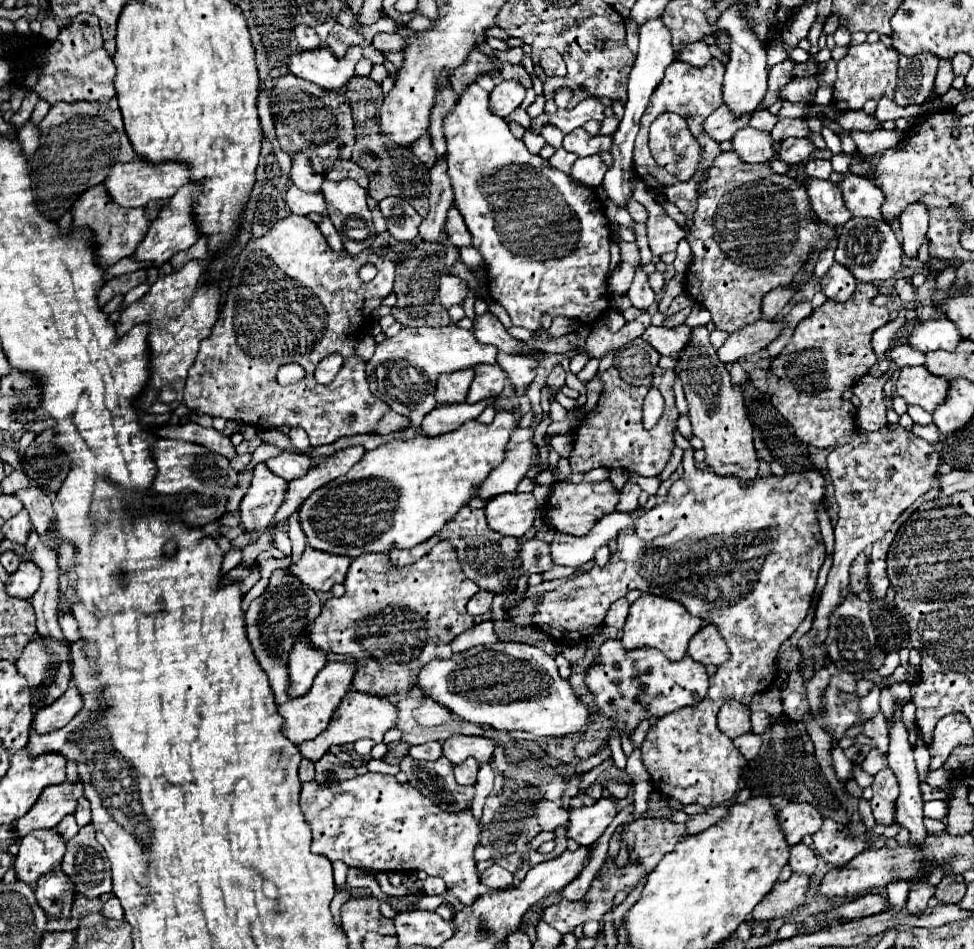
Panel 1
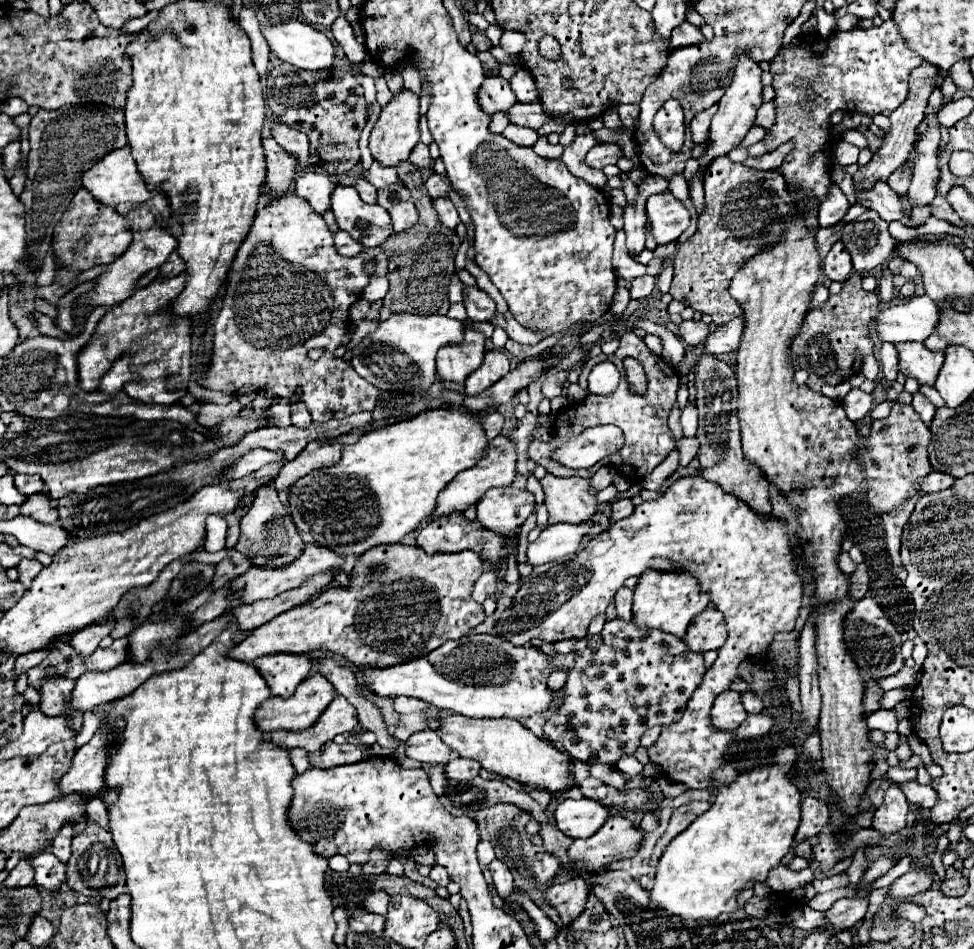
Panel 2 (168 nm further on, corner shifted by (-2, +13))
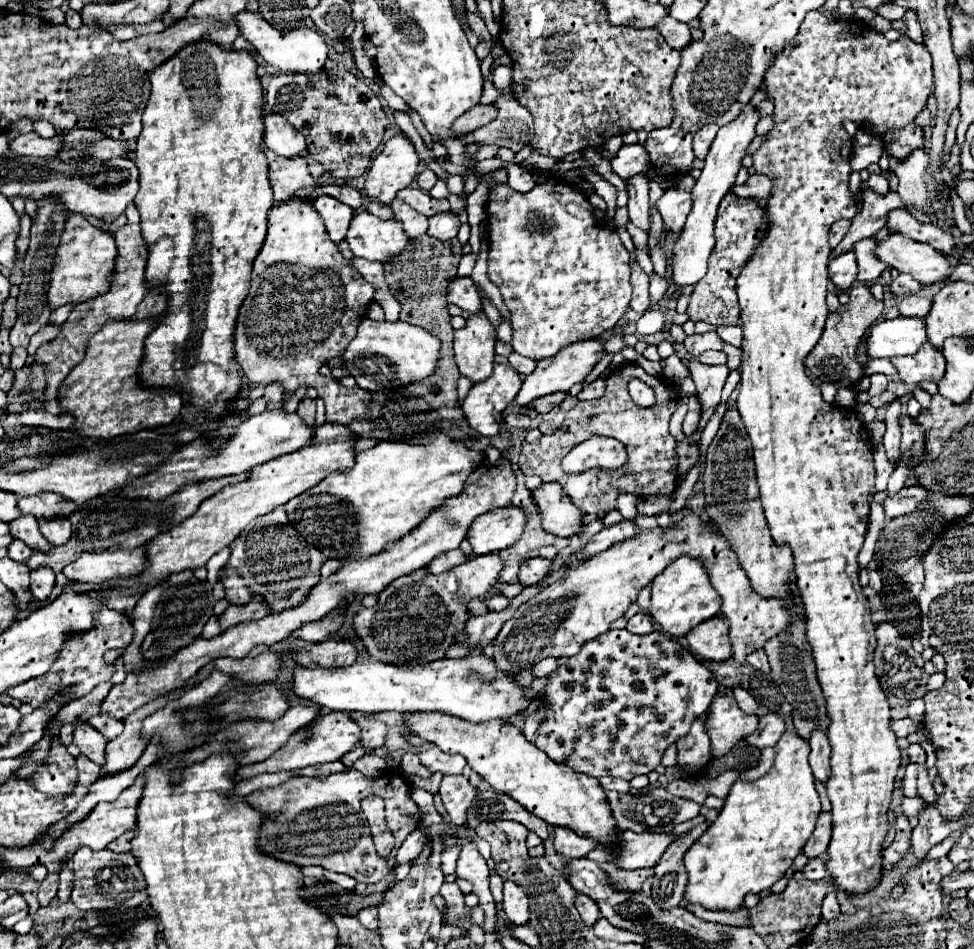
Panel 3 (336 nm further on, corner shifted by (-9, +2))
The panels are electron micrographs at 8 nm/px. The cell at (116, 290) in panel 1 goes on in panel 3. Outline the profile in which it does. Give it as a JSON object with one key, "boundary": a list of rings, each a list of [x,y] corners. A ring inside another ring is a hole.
{"boundary":[[[47,323],[45,327],[41,327],[33,337],[31,337],[31,343],[29,343],[29,347],[27,347],[27,351],[33,355],[43,343],[47,343],[47,341],[51,341],[51,339],[55,339],[57,335],[59,335],[59,331],[61,331],[63,325],[53,325],[53,323]]]}

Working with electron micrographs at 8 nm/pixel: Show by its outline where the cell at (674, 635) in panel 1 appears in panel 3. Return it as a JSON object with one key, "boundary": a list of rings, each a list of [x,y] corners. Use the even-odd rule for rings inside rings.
{"boundary":[[[687,555],[675,559],[659,573],[651,583],[651,607],[649,613],[655,623],[661,625],[661,631],[671,637],[685,637],[695,625],[711,619],[719,613],[721,597],[709,581],[707,571],[703,569],[701,561],[691,559]]]}

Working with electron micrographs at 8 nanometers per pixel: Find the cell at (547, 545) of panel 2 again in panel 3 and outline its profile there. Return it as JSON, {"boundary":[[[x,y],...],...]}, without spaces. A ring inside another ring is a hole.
{"boundary":[[[531,557],[527,559],[519,569],[519,583],[529,587],[541,583],[555,567],[557,559],[545,559],[545,557]]]}

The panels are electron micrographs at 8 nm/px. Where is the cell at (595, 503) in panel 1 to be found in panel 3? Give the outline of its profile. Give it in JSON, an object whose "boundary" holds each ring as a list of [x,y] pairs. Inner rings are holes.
{"boundary":[[[543,483],[533,491],[533,499],[543,517],[543,529],[557,537],[571,537],[583,529],[583,511],[563,493],[559,483]]]}

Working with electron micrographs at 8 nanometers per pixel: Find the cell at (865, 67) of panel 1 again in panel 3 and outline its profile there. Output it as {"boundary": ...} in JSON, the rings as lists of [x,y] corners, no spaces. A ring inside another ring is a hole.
{"boundary":[[[811,11],[803,23],[801,29],[795,37],[795,41],[787,43],[787,47],[783,49],[781,55],[777,55],[775,63],[767,69],[763,85],[767,87],[767,97],[775,99],[775,125],[769,131],[767,139],[763,141],[763,145],[753,153],[753,167],[757,173],[763,175],[771,175],[775,177],[775,187],[771,191],[769,201],[765,203],[767,211],[769,211],[769,233],[767,237],[761,241],[761,245],[757,247],[757,251],[751,255],[749,263],[743,267],[741,275],[737,277],[737,295],[739,295],[739,307],[741,307],[741,327],[743,327],[743,361],[741,361],[741,387],[739,387],[739,397],[737,397],[737,407],[741,413],[741,419],[747,427],[749,439],[753,443],[753,461],[755,461],[755,471],[757,471],[757,485],[761,491],[761,503],[765,509],[765,517],[771,529],[771,537],[775,539],[775,543],[787,543],[793,551],[795,557],[795,573],[797,573],[797,587],[801,591],[803,597],[803,605],[805,605],[805,613],[807,613],[807,641],[813,647],[813,661],[817,667],[817,679],[819,685],[823,689],[825,701],[827,701],[827,715],[829,715],[829,727],[827,727],[827,735],[829,735],[829,743],[831,743],[831,775],[827,779],[827,795],[829,801],[833,805],[831,813],[833,813],[833,837],[829,843],[829,875],[839,883],[839,887],[845,893],[865,893],[869,891],[881,875],[883,863],[881,863],[881,849],[883,849],[883,839],[887,833],[887,811],[889,811],[889,803],[891,803],[891,793],[893,793],[893,783],[895,783],[895,775],[901,763],[901,751],[895,743],[895,733],[889,729],[889,721],[891,721],[891,713],[889,713],[889,703],[887,697],[877,681],[875,675],[875,665],[873,661],[873,651],[875,651],[875,625],[871,621],[869,615],[869,603],[861,591],[859,585],[859,565],[857,565],[857,555],[859,549],[863,545],[863,537],[867,533],[867,521],[869,521],[869,491],[875,485],[875,467],[873,467],[873,455],[871,455],[871,441],[869,441],[869,433],[863,427],[863,423],[857,419],[857,413],[853,409],[843,409],[839,405],[827,403],[821,397],[819,387],[813,385],[813,381],[809,379],[807,371],[805,371],[805,357],[809,355],[809,351],[817,345],[821,331],[825,327],[825,317],[827,317],[827,305],[825,305],[825,295],[827,295],[827,285],[829,285],[829,273],[827,273],[827,263],[829,263],[829,255],[831,255],[831,247],[827,243],[827,235],[829,235],[829,227],[845,217],[845,219],[853,219],[857,209],[855,203],[851,199],[851,191],[849,191],[849,137],[847,131],[843,127],[843,121],[853,121],[859,127],[865,127],[867,133],[873,135],[883,135],[891,129],[899,129],[909,125],[917,113],[923,109],[927,97],[931,95],[931,55],[927,51],[927,47],[923,43],[915,43],[911,41],[907,35],[903,35],[897,41],[887,41],[883,37],[883,33],[873,31],[869,25],[857,21],[841,21],[835,19],[829,23],[829,19],[819,13],[819,11]],[[857,27],[857,37],[849,37],[851,29]]]}

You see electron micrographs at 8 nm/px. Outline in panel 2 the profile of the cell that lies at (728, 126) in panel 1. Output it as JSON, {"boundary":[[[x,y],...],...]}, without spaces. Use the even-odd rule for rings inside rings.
{"boundary":[[[712,106],[712,108],[706,108],[706,110],[702,110],[700,114],[696,114],[692,118],[690,132],[692,132],[692,142],[694,144],[702,144],[704,142],[704,136],[706,136],[706,132],[710,128],[710,120],[716,114],[716,110],[718,110],[718,106]]]}

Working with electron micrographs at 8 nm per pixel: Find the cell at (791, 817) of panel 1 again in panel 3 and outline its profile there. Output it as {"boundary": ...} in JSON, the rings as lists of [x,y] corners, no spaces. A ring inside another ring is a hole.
{"boundary":[[[821,811],[819,819],[817,819],[817,827],[813,831],[813,837],[803,847],[803,853],[809,859],[825,853],[827,845],[829,845],[829,839],[831,839],[831,813],[829,811]]]}

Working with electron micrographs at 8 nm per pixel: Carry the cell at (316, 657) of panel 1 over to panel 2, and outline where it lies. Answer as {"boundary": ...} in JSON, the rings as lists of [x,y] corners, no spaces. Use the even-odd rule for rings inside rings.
{"boundary":[[[274,654],[258,658],[252,666],[266,680],[272,696],[288,698],[292,696],[296,686],[308,676],[314,664],[316,662],[306,658],[304,654]]]}

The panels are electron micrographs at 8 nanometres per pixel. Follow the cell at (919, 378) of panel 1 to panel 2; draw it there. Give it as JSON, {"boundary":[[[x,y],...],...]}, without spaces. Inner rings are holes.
{"boundary":[[[896,344],[898,366],[904,376],[914,376],[922,384],[934,384],[944,362],[944,352],[932,352],[924,344]]]}

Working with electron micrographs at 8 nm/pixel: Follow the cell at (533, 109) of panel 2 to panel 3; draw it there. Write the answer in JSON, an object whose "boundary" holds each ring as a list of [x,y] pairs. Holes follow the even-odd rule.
{"boundary":[[[499,97],[495,103],[499,107],[499,115],[485,127],[469,133],[463,143],[479,141],[481,145],[499,145],[521,151],[533,135],[531,113],[521,103],[515,103],[513,97]]]}

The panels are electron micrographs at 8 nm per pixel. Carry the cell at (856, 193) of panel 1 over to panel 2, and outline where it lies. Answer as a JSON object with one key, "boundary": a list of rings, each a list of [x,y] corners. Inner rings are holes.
{"boundary":[[[876,182],[876,186],[870,192],[856,190],[856,198],[858,198],[858,204],[878,212],[886,222],[898,220],[908,228],[922,226],[922,224],[914,224],[910,214],[904,214],[904,206],[902,206],[898,194],[886,182]]]}

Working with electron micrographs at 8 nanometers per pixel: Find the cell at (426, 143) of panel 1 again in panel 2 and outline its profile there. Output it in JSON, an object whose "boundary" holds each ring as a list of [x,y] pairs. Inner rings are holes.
{"boundary":[[[418,142],[416,144],[416,148],[412,150],[412,154],[410,154],[410,158],[408,158],[416,168],[428,168],[430,166],[430,162],[432,162],[432,158],[430,158],[430,152],[428,152],[428,146],[426,144],[422,144],[422,142]]]}

